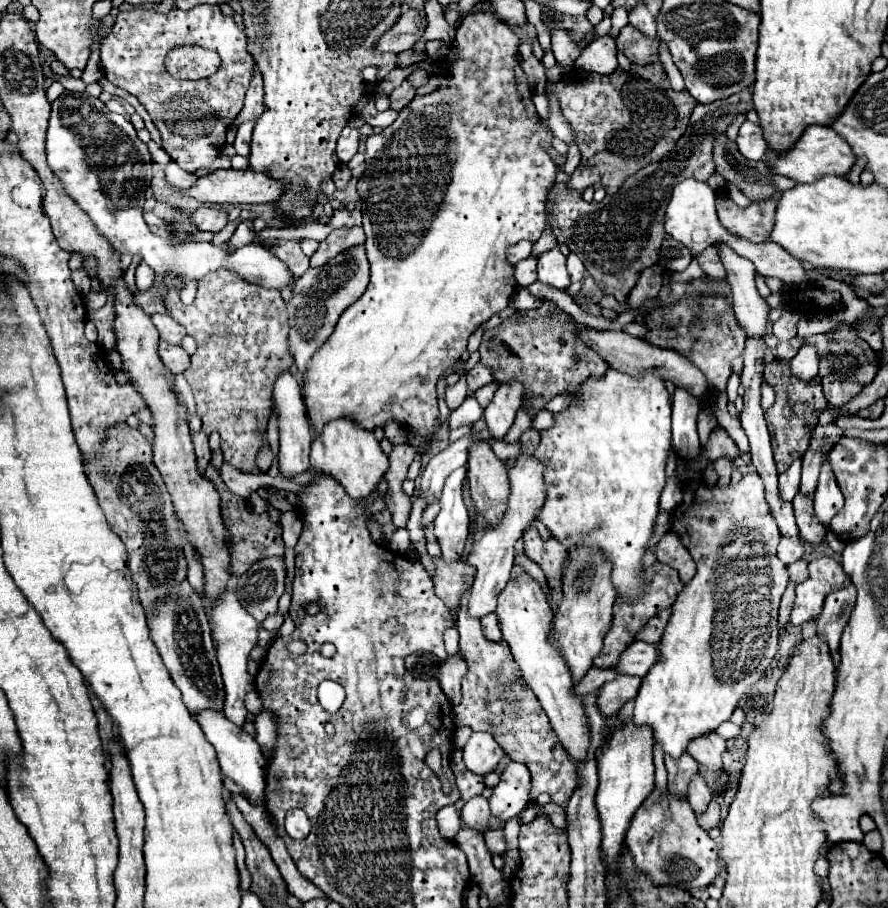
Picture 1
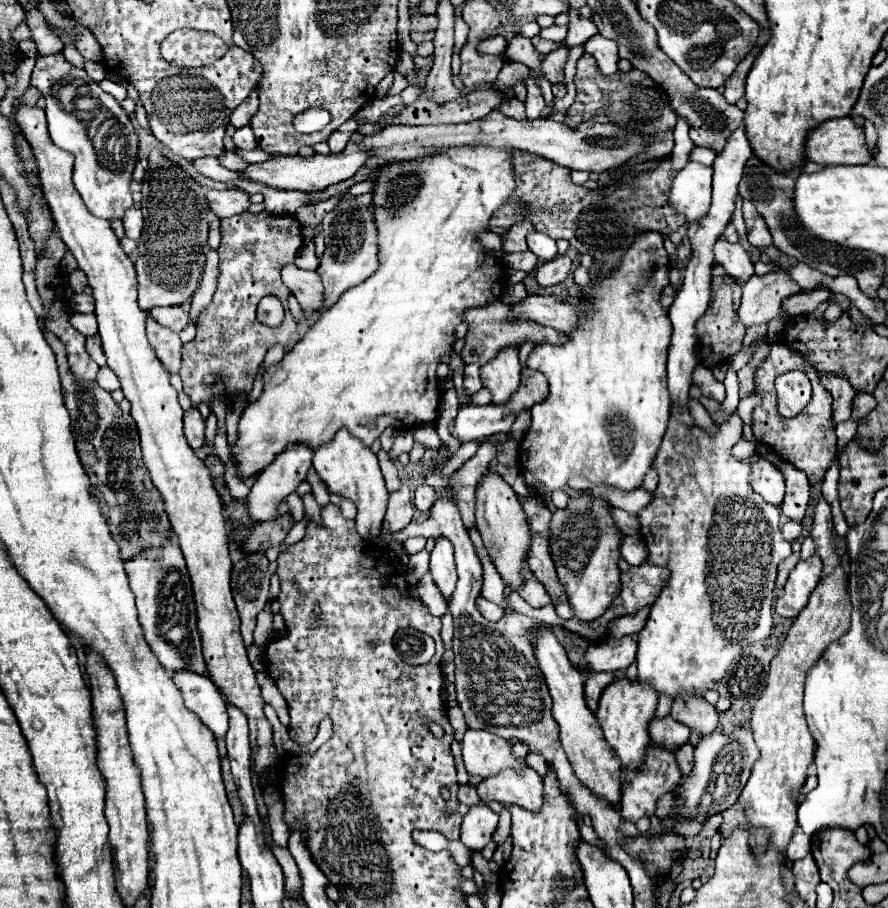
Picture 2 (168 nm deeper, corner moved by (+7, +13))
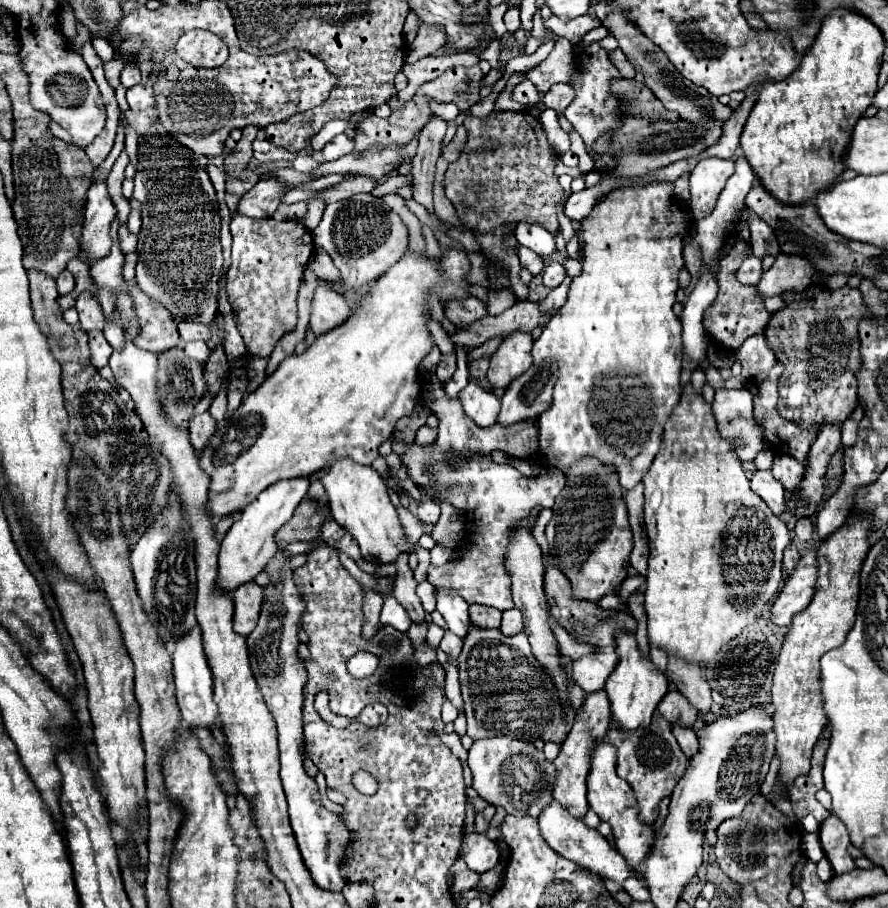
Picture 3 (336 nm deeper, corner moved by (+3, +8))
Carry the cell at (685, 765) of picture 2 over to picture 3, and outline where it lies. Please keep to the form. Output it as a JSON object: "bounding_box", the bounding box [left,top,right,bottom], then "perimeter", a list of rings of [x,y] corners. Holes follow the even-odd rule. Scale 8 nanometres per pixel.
{"bounding_box":[672,727,698,757],"perimeter":[[[672,727],[672,729],[674,729],[674,737],[676,737],[680,749],[684,751],[684,755],[694,757],[694,753],[698,753],[696,733],[692,729],[682,729],[682,727]]]}

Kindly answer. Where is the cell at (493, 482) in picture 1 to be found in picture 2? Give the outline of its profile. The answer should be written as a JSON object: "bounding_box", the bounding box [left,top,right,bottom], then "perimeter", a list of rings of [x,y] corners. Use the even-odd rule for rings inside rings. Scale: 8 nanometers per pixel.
{"bounding_box":[476,474,532,592],"perimeter":[[[484,474],[476,486],[476,524],[498,574],[514,592],[520,590],[524,584],[522,564],[528,560],[532,530],[528,526],[528,518],[522,510],[518,496],[510,486],[506,486],[506,482],[500,476]]]}

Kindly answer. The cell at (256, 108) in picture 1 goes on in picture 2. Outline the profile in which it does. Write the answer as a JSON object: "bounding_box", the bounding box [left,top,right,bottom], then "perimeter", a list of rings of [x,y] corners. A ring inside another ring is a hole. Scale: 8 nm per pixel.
{"bounding_box":[230,92,258,128],"perimeter":[[[252,92],[252,96],[248,100],[244,100],[238,108],[234,108],[232,116],[230,116],[230,122],[236,126],[236,128],[242,128],[242,126],[248,126],[252,116],[256,114],[258,110],[258,94]]]}

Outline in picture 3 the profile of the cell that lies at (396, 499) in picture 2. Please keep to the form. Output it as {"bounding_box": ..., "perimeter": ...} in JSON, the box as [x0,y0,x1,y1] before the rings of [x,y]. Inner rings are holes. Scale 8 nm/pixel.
{"bounding_box":[392,553,426,621],"perimeter":[[[400,553],[398,559],[394,561],[396,567],[396,575],[394,575],[394,587],[392,593],[396,597],[396,601],[408,611],[408,615],[412,617],[412,621],[424,621],[426,613],[422,609],[422,603],[416,595],[416,581],[412,577],[412,569],[408,567],[408,553]]]}

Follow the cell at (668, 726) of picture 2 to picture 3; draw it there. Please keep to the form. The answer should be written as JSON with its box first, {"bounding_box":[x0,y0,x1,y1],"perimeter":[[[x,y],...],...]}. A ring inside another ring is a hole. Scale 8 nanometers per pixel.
{"bounding_box":[658,691,698,727],"perimeter":[[[668,691],[658,705],[658,711],[670,725],[680,727],[692,727],[698,717],[698,711],[678,691]]]}

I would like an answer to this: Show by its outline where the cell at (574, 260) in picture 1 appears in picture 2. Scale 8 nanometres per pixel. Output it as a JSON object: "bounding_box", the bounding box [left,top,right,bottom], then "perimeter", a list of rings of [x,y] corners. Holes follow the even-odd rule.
{"bounding_box":[536,256,572,288],"perimeter":[[[556,256],[554,260],[540,264],[540,268],[538,268],[540,274],[536,274],[536,282],[544,288],[554,286],[554,284],[562,282],[570,270],[572,270],[572,260],[568,256]]]}

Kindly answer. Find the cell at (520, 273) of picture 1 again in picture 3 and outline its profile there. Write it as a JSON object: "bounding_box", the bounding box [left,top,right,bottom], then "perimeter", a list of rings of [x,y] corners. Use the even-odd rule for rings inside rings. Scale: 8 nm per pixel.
{"bounding_box":[518,247,544,275],"perimeter":[[[518,247],[518,257],[524,269],[528,269],[532,275],[540,275],[544,269],[544,261],[542,257],[538,257],[534,251],[526,249],[526,247]]]}

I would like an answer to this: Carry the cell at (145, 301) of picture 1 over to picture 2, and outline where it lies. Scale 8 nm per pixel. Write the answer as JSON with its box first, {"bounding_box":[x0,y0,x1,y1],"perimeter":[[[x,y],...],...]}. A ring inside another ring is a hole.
{"bounding_box":[134,148,214,312],"perimeter":[[[158,148],[150,150],[148,156],[148,170],[142,180],[142,214],[144,214],[144,230],[138,240],[138,258],[134,262],[138,274],[138,304],[144,312],[156,306],[180,306],[192,298],[198,288],[198,282],[204,272],[206,252],[208,248],[208,226],[214,218],[204,188],[194,182],[178,164],[170,162],[166,156],[160,154]]]}

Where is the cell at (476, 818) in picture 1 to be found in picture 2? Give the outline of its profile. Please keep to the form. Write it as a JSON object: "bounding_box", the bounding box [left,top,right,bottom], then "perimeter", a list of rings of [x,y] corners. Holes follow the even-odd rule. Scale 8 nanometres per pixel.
{"bounding_box":[462,802,498,852],"perimeter":[[[484,802],[472,806],[462,822],[462,844],[472,852],[482,852],[496,830],[498,814],[492,812]]]}

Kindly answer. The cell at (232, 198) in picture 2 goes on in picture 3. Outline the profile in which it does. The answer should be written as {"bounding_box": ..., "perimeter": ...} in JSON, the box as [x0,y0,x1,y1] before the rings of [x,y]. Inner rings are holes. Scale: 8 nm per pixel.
{"bounding_box":[236,179,286,217],"perimeter":[[[260,179],[252,191],[246,191],[240,197],[236,213],[248,217],[272,217],[272,213],[280,205],[284,185],[286,183],[280,183],[276,179]]]}

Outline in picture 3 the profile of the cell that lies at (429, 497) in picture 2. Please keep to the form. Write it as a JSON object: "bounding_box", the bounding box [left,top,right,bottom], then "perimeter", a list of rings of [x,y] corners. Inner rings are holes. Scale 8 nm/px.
{"bounding_box":[418,497,440,525],"perimeter":[[[432,497],[424,499],[424,501],[420,503],[420,507],[418,507],[418,519],[424,521],[424,523],[432,523],[432,525],[434,525],[434,523],[438,521],[438,517],[440,517],[438,503],[436,503]]]}

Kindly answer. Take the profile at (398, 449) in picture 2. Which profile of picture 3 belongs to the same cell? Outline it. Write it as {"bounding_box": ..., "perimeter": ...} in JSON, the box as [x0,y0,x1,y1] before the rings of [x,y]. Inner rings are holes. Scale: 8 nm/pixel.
{"bounding_box":[458,381,500,427],"perimeter":[[[470,381],[458,395],[464,413],[478,425],[478,427],[490,427],[496,421],[496,415],[500,411],[500,399],[496,399],[488,389],[478,385],[476,381]]]}

